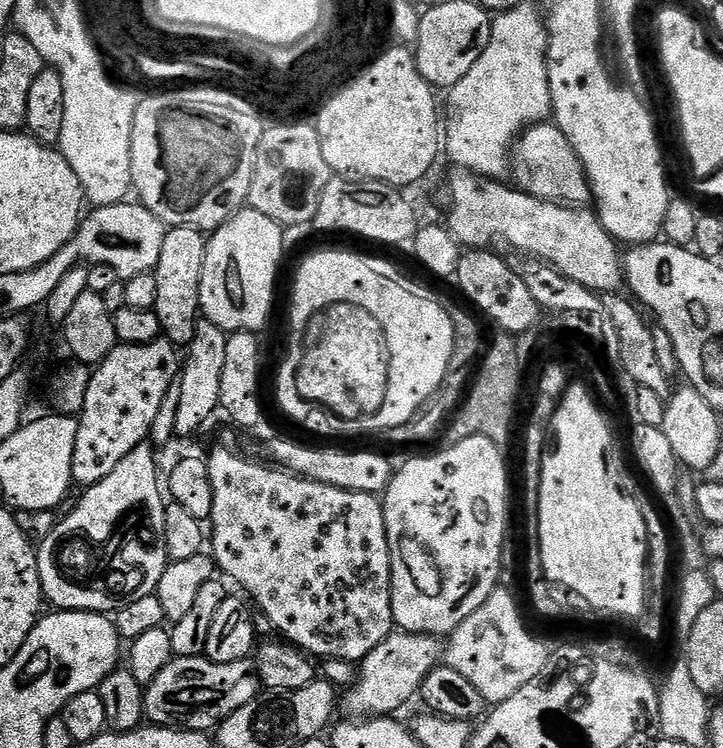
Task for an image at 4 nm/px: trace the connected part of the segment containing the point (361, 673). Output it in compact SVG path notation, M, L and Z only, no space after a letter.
M394 630L364 660L359 661L356 683L342 696L342 708L352 718L388 718L419 693L423 680L441 663L442 644L435 636Z

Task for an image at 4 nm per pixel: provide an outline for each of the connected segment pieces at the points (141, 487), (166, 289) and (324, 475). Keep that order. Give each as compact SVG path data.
M148 442L134 446L102 482L83 493L76 509L38 544L38 574L47 603L49 600L52 606L69 612L112 614L125 604L155 593L170 561L164 537L166 500L162 495L162 476L156 473L156 456L152 451L153 445Z
M168 228L162 242L162 255L154 273L158 282L155 314L160 323L163 339L177 346L187 346L194 338L196 321L201 319L200 283L202 262L208 245L205 233L197 228Z
M272 440L268 444L268 452L281 469L303 476L305 480L355 492L384 493L394 471L394 464L376 452L343 452L340 448L311 448L310 445L299 444L296 440Z

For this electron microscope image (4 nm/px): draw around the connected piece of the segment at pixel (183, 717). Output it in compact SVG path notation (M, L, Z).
M178 656L172 659L144 689L144 715L147 723L186 732L215 729L226 717L257 699L262 685L251 659L238 662L210 662L204 656Z

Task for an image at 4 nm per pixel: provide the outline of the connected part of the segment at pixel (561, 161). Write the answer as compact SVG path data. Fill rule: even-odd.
M555 123L534 124L526 129L514 145L510 168L514 176L516 172L515 183L540 200L554 200L569 206L592 200L592 187L588 184L582 162L570 146L566 134L562 134Z

